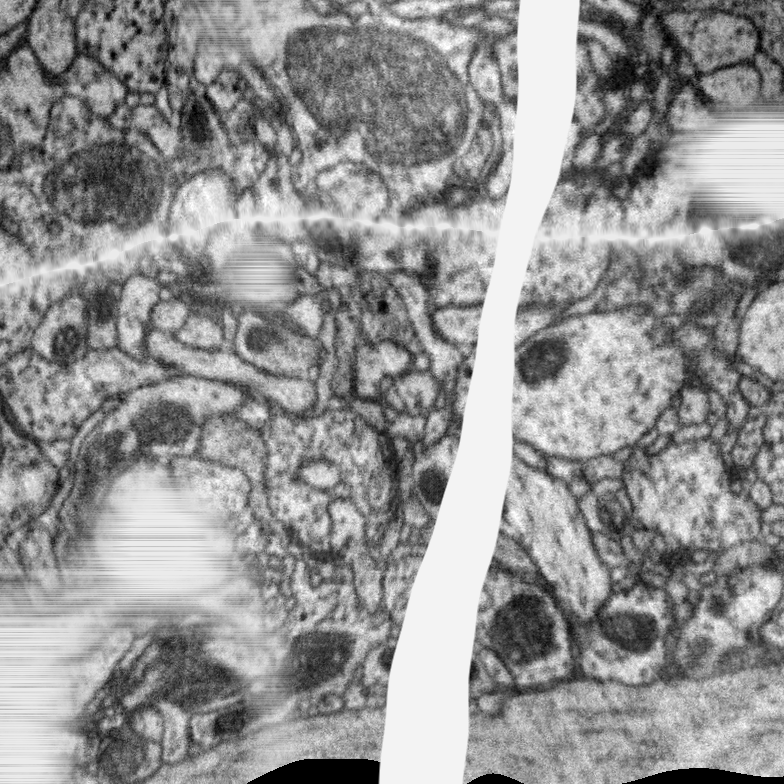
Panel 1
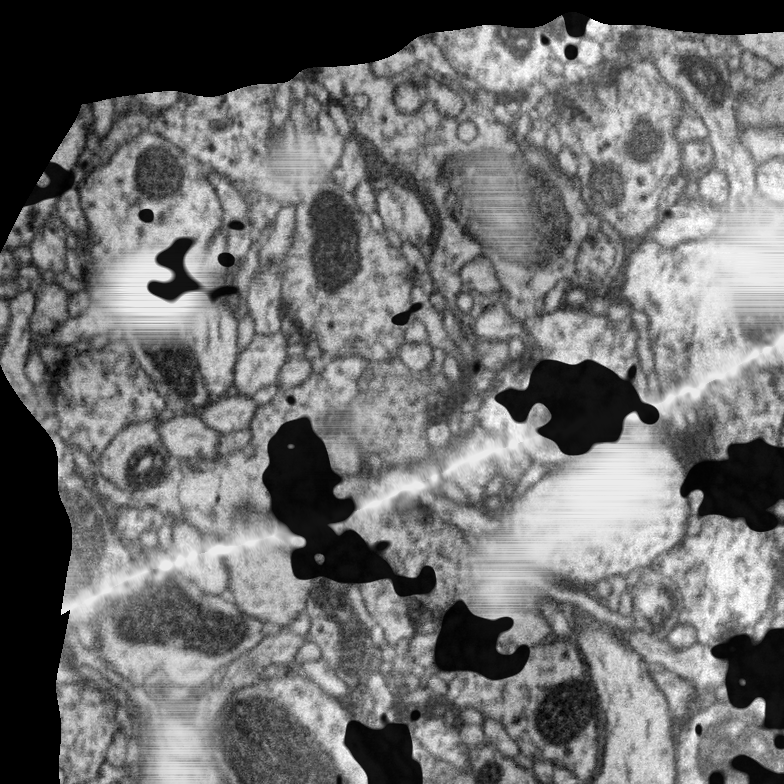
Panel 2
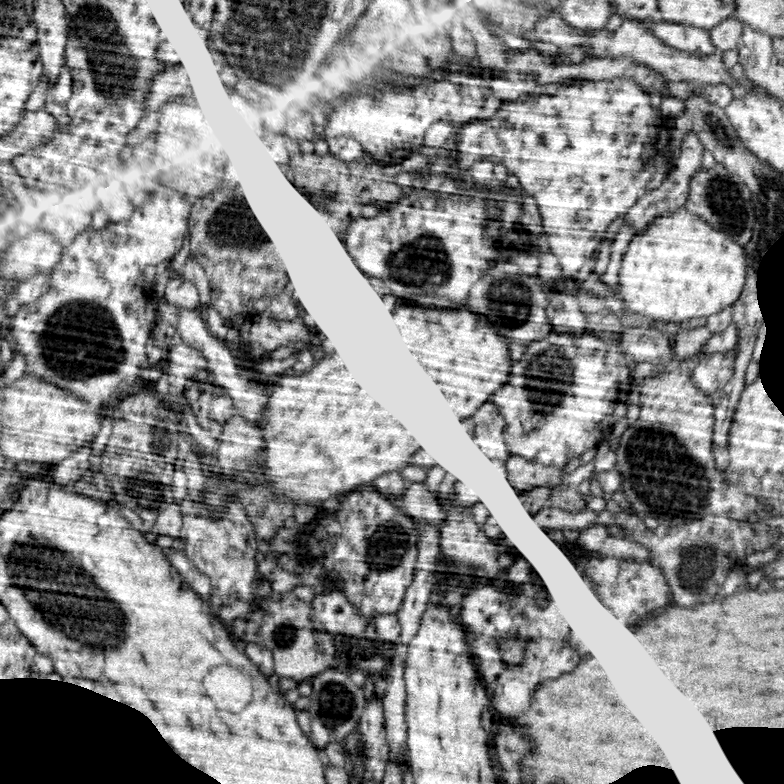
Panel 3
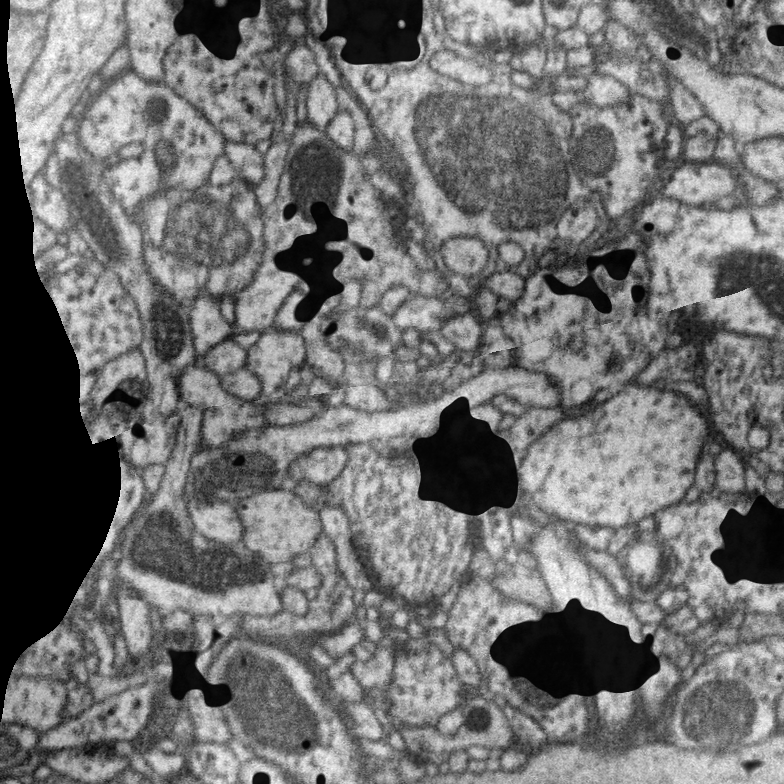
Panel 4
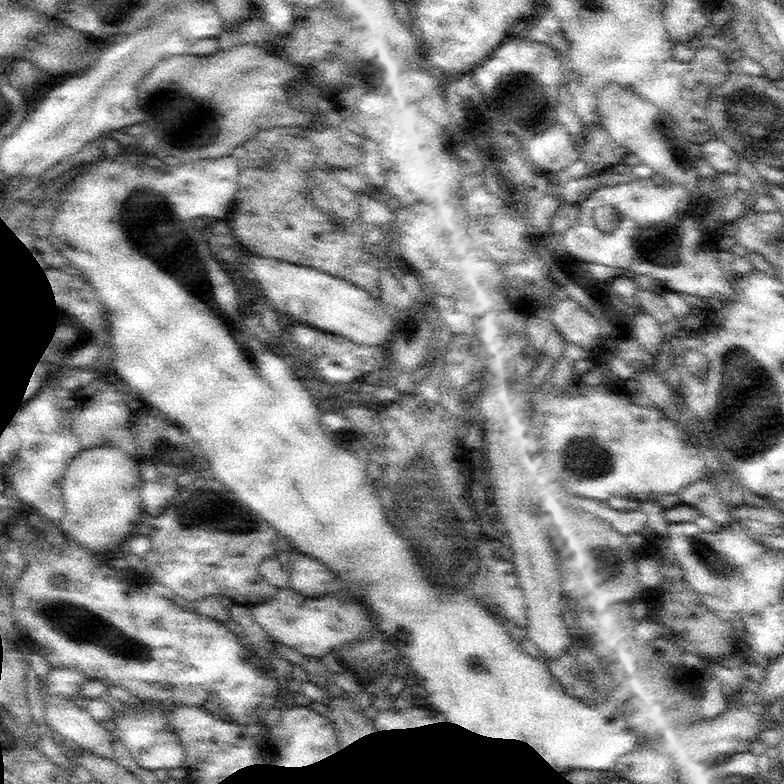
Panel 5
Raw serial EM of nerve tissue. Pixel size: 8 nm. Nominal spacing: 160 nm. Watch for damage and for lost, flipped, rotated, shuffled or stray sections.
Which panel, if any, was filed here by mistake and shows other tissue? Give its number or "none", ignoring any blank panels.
5

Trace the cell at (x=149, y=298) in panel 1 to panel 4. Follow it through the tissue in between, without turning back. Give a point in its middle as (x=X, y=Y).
(x=208, y=326)

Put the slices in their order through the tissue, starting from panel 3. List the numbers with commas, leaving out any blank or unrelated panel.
3, 2, 4, 1

